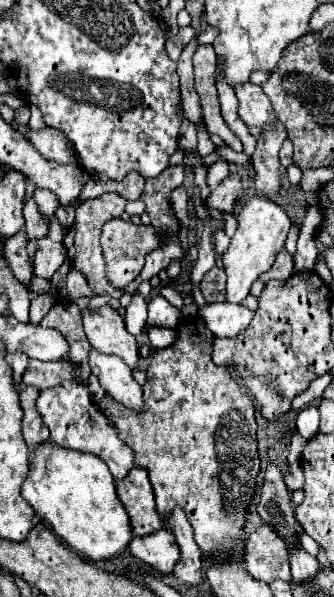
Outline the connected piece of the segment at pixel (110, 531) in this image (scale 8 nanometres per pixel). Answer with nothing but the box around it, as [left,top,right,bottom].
[21,442,133,560]

